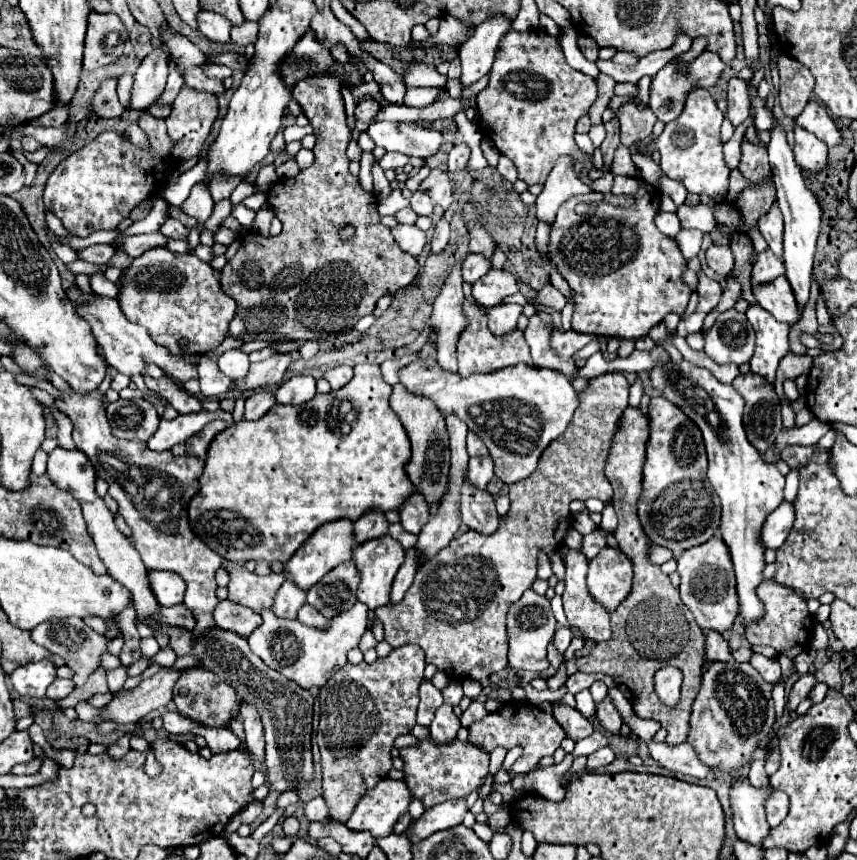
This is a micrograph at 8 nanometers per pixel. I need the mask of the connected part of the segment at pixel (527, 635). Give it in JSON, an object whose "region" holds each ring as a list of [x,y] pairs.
{"region":[[[527,589],[517,603],[511,605],[507,613],[507,633],[509,633],[509,665],[513,669],[525,671],[545,671],[549,667],[547,661],[547,643],[553,639],[557,621],[553,617],[549,599],[545,595],[537,595],[533,589]]]}

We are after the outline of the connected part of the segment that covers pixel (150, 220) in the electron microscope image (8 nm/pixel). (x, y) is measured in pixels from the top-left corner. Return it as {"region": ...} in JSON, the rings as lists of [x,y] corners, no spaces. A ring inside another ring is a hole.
{"region":[[[157,197],[155,201],[153,201],[153,209],[149,211],[149,215],[145,217],[145,219],[141,219],[141,221],[137,221],[137,223],[133,223],[127,231],[123,231],[121,235],[119,235],[119,239],[113,243],[113,247],[123,239],[123,237],[127,237],[127,235],[137,235],[137,233],[149,233],[149,231],[159,231],[159,227],[165,223],[165,219],[169,217],[169,213],[167,213],[167,209],[169,209],[169,205],[167,205],[167,201],[165,199],[161,199],[161,197]]]}

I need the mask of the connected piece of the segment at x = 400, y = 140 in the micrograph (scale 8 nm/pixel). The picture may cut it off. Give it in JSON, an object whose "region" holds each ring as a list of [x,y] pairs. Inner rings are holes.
{"region":[[[377,121],[367,131],[375,145],[387,151],[399,151],[403,155],[413,155],[427,159],[435,155],[443,143],[443,137],[435,129],[425,129],[415,123],[389,123]]]}

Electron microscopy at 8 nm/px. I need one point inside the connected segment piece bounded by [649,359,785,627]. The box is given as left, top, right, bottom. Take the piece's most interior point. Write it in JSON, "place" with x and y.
{"place":[749,489]}

